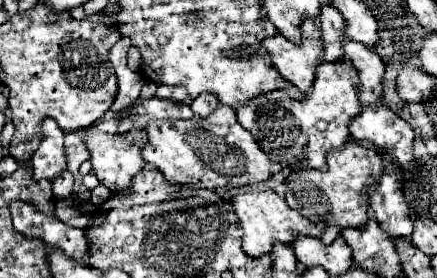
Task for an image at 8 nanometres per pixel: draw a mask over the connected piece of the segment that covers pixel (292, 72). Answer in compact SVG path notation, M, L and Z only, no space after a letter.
M307 19L301 25L301 29L303 29L301 45L291 43L283 35L275 35L267 37L267 41L263 41L263 47L269 51L283 79L291 81L297 89L301 89L301 93L309 95L315 81L315 69L319 63L325 61L323 39L321 29L313 19Z

